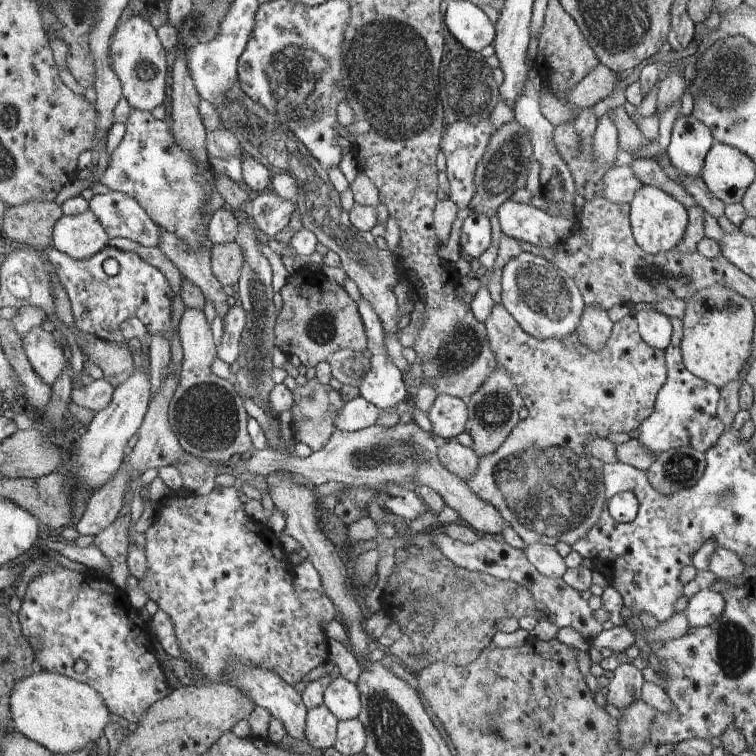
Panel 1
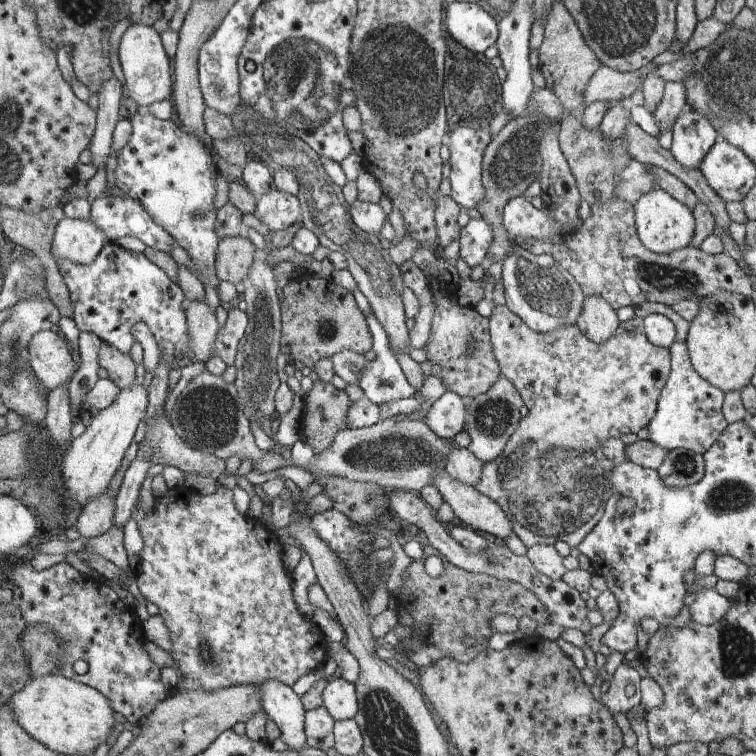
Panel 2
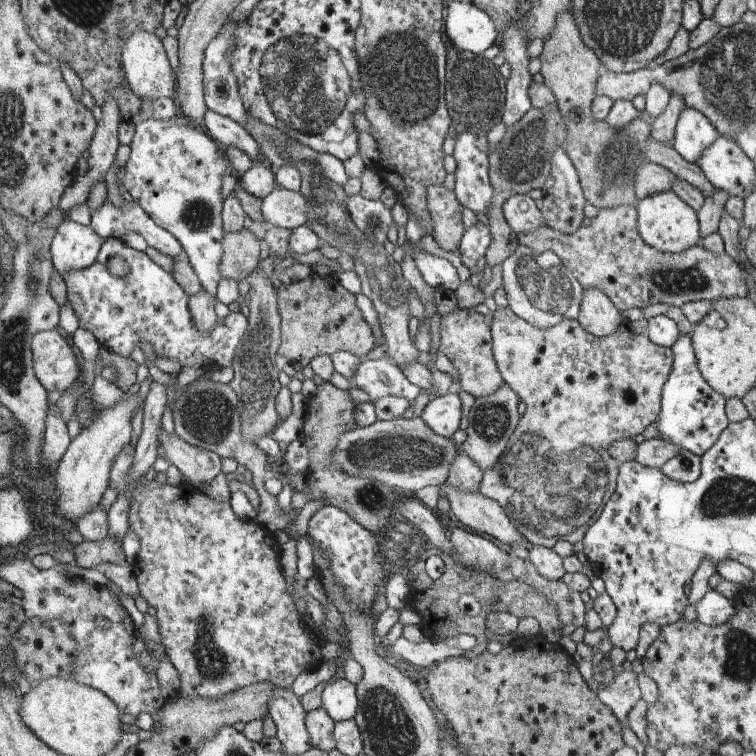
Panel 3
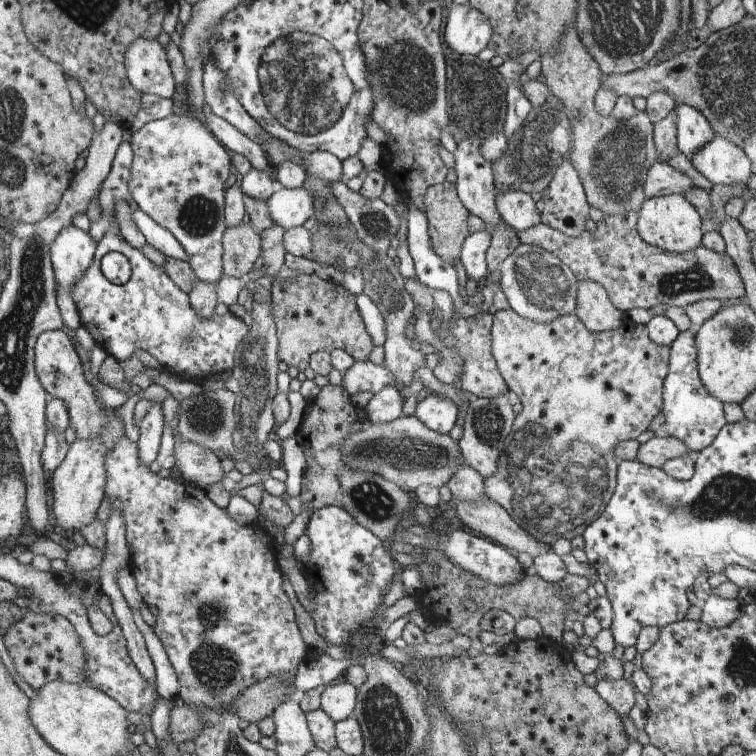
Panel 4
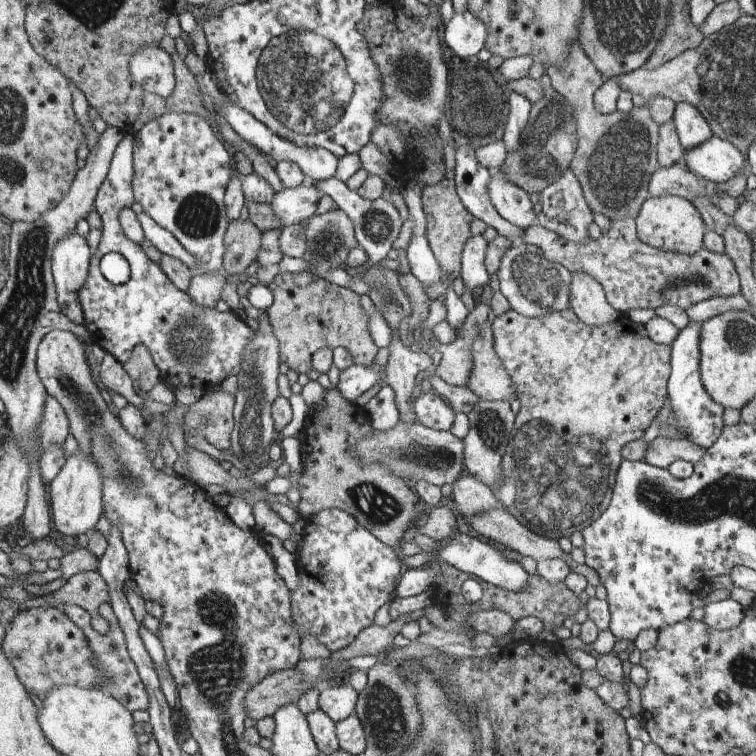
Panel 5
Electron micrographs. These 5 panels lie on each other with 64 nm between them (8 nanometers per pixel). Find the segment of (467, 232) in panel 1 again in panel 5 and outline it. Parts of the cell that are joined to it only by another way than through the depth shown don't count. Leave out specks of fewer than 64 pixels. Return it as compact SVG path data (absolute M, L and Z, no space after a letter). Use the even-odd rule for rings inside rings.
M482 235L471 236L461 252L461 278L466 288L472 290L477 303L481 288L489 284L485 255L489 243Z

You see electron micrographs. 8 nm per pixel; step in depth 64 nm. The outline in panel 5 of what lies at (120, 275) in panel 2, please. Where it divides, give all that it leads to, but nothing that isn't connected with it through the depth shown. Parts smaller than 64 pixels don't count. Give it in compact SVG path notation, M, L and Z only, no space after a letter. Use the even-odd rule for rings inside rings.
M132 133L125 134L115 151L115 157L111 162L110 172L106 181L95 199L95 210L101 217L103 229L101 230L101 242L96 249L95 258L92 258L90 273L87 275L87 282L84 282L83 289L79 291L79 304L84 310L83 327L89 333L89 340L94 345L102 347L117 362L132 362L132 354L140 350L140 346L146 346L154 359L156 367L160 369L163 377L168 379L166 384L174 387L185 385L196 386L204 393L208 390L217 390L223 380L230 375L237 375L243 363L243 349L254 337L254 332L240 320L233 311L218 312L218 310L208 309L199 306L192 300L191 296L184 291L180 291L174 283L168 279L166 272L148 256L140 245L130 242L118 224L118 212L121 208L130 207L134 203L132 190L134 188L132 174ZM109 253L119 253L128 257L131 269L130 279L125 284L114 285L108 282L102 275L99 265L101 259Z

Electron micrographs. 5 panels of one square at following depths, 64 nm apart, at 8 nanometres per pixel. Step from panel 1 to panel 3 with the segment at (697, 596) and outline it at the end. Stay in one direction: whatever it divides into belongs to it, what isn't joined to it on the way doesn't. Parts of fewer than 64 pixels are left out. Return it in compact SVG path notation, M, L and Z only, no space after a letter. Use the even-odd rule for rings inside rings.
M709 589L695 606L697 619L709 627L726 624L736 614L736 601L718 594L715 589Z

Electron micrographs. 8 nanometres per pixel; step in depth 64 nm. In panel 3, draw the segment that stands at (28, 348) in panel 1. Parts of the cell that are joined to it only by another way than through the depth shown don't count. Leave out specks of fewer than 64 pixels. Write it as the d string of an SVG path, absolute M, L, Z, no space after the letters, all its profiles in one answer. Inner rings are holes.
M58 328L40 331L34 338L34 369L36 378L51 396L63 395L80 386L78 362Z

